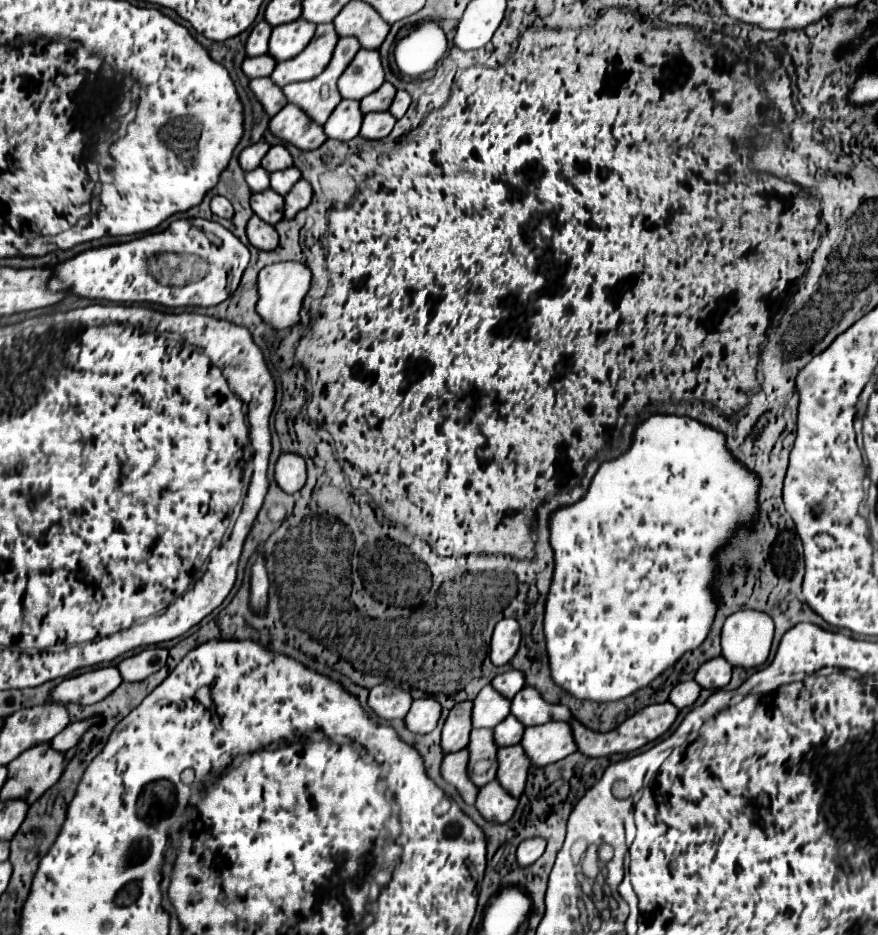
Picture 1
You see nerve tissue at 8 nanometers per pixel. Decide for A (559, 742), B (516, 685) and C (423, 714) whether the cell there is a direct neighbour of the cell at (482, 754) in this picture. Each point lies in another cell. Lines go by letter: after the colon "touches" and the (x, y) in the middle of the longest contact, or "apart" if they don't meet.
A: apart
B: apart
C: apart

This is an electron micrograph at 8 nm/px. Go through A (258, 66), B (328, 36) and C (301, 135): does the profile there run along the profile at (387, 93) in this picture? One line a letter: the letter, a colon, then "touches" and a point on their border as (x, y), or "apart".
A: apart
B: apart
C: apart

